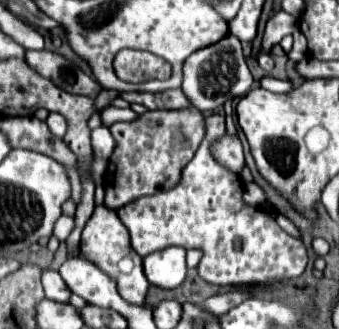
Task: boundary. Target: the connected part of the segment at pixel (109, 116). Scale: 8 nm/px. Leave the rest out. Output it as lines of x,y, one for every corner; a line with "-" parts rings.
106,106
102,112
100,112
100,120
102,120
102,126
110,128
114,122
124,122
124,120
134,120
138,118
130,108
114,108
114,106

